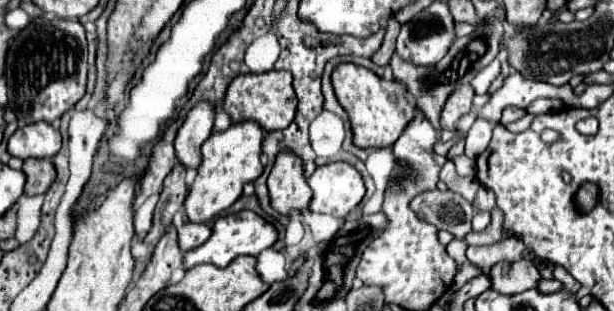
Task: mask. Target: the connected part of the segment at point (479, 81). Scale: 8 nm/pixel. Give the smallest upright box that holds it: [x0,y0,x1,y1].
[471,58,499,94]

